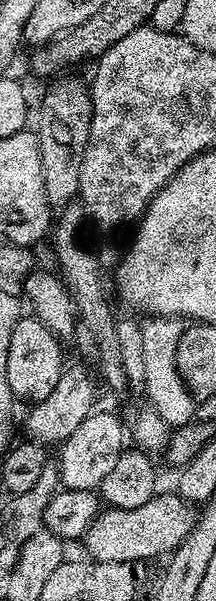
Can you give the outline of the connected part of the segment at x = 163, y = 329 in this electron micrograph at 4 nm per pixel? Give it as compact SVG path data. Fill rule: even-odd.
M160 315L147 317L141 323L142 357L145 365L142 388L150 400L149 405L170 428L184 426L195 417L196 400L186 389L176 368L177 346L182 330L183 325L179 319Z

